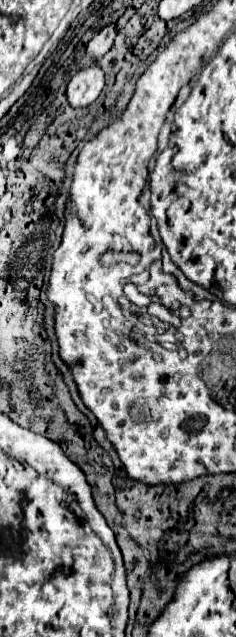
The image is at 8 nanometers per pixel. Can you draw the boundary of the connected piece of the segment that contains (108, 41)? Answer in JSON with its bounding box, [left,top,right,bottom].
[88,24,116,58]

